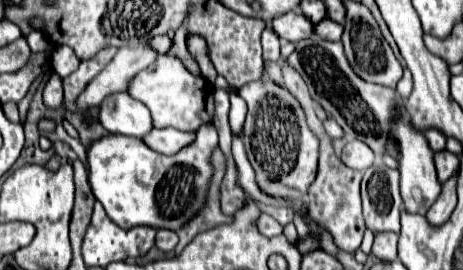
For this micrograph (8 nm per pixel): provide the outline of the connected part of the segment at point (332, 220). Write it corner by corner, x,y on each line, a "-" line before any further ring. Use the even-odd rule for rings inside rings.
281,62
281,68
283,68
285,88
297,98
297,102
301,104
301,108
303,108
303,112
307,116
309,130
319,138
319,172
317,172
317,178
311,184
309,194
307,194
307,202
309,202
307,214
311,216
311,220
319,228
327,230
333,236
333,242
335,242
335,246
339,250
343,250
343,252
355,252
361,246
361,240
363,240
363,234
365,234
363,214
361,214
361,196
359,196
359,182
361,182
361,176
363,174
361,172
355,172
351,168
345,168
343,162
335,156
333,142
327,136
327,132
323,130
321,120
315,116
313,100
309,98
307,86
303,84
303,78
299,74
291,72
291,68
287,68
285,62

